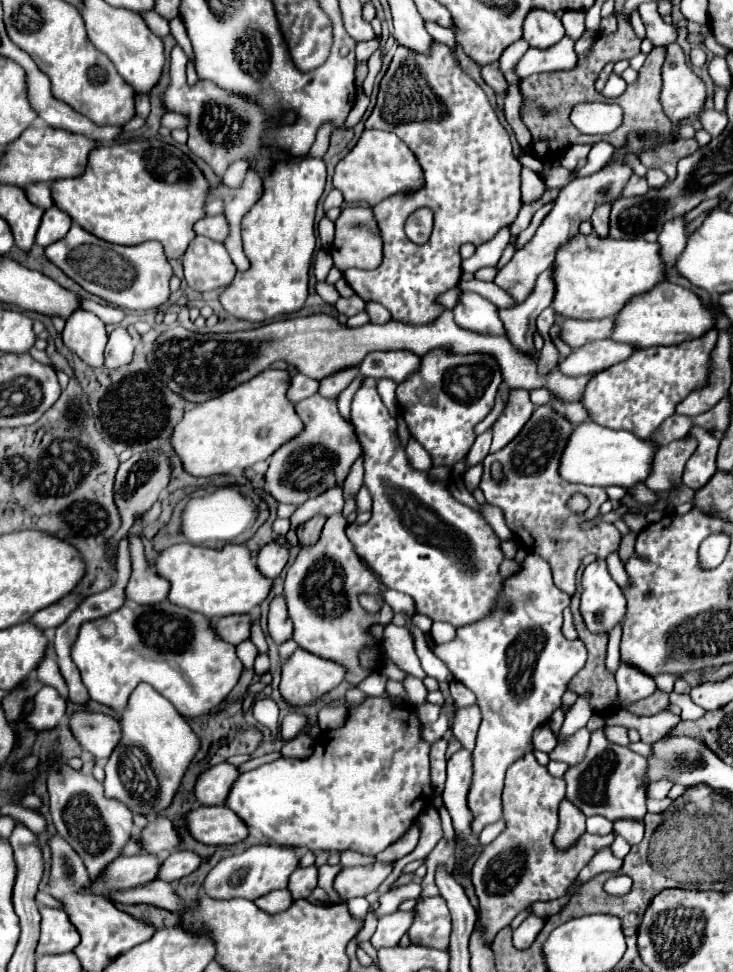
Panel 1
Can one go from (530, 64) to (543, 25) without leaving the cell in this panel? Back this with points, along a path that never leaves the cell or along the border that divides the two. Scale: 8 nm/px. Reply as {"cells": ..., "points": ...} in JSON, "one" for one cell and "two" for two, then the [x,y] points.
{"cells":"two","points":[[528,48],[547,50],[548,48],[554,47],[556,44],[558,44],[558,42],[561,42],[564,39],[565,35]]}

